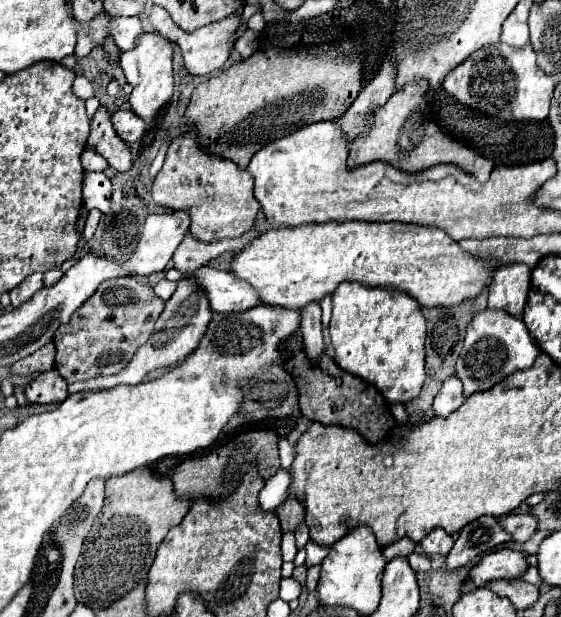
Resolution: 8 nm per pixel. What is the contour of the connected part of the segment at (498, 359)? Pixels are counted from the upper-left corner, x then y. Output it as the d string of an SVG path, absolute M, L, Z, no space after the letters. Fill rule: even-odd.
M493 309L477 313L467 325L465 343L455 365L455 375L459 375L459 381L463 383L465 399L473 393L491 389L495 383L507 379L515 371L529 369L539 353L541 349L533 343L521 317L513 317L505 311L493 311Z

